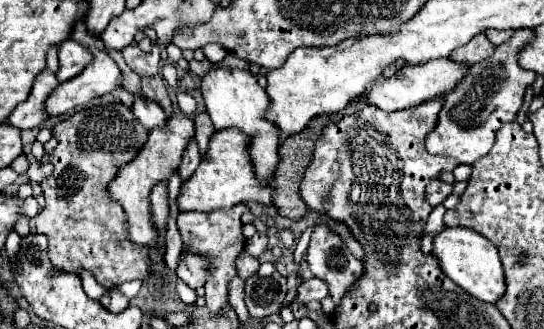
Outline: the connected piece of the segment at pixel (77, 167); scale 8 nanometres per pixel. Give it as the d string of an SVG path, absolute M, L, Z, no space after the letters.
M119 100L83 108L53 128L59 144L39 162L51 162L55 170L41 182L45 208L35 218L35 228L49 238L49 258L57 268L75 274L87 270L105 288L147 276L147 248L127 238L123 208L107 200L109 180L113 180L121 164L133 160L147 134L131 108Z

